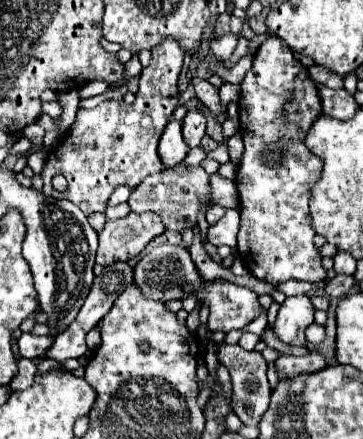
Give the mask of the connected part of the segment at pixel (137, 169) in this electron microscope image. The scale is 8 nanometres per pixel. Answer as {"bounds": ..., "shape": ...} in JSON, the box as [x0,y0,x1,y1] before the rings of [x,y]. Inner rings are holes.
{"bounds":[41,38,183,216],"shape":[[[165,38],[151,50],[151,54],[151,64],[141,72],[139,90],[133,104],[117,104],[117,100],[107,100],[93,110],[77,110],[75,124],[67,130],[61,142],[49,150],[49,158],[41,172],[45,184],[43,194],[71,200],[83,210],[85,216],[91,216],[93,212],[105,212],[107,200],[117,186],[135,188],[145,176],[165,168],[157,154],[157,144],[179,104],[177,78],[183,64],[183,50],[177,40]],[[55,174],[63,174],[67,178],[69,188],[65,192],[53,190],[51,178]]]}

